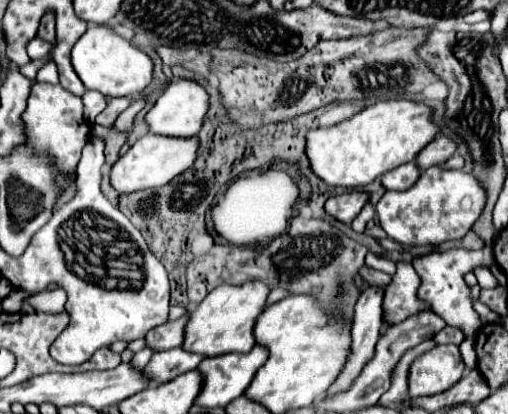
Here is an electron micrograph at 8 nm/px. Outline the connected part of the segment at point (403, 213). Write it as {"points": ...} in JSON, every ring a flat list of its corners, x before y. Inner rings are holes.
{"points":[[433,166,421,174,413,188,405,192,387,190,377,204,377,214,391,240,403,246,439,246,449,240,461,240,473,228,485,208,485,198,487,192,473,174]]}

